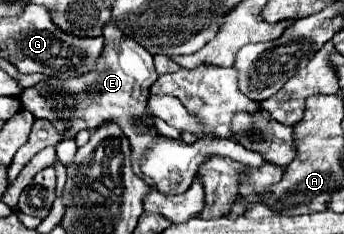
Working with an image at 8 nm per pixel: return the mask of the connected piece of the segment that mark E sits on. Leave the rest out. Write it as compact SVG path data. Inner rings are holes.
M107 23L103 29L105 37L105 51L93 71L73 79L57 79L51 77L49 81L41 81L35 87L29 87L21 93L21 103L27 111L31 111L37 119L53 121L55 129L69 129L68 135L57 145L57 157L63 165L73 163L73 155L77 150L75 137L81 130L96 131L101 123L113 121L117 123L123 133L129 137L133 147L133 169L141 179L145 179L151 187L165 195L177 195L191 187L193 179L201 163L211 157L229 157L233 161L241 161L249 167L263 167L267 161L251 149L245 149L241 143L233 139L199 139L195 143L167 139L157 133L151 117L145 113L149 87L159 77L153 65L153 55L141 47L135 39L125 35L115 23Z

